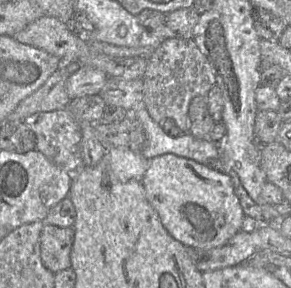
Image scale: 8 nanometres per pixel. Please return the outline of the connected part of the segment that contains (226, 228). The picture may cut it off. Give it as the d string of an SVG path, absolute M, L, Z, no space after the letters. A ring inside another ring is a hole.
M166 153L150 159L142 184L163 226L186 246L212 249L224 245L241 230L243 208L231 177L195 160Z

